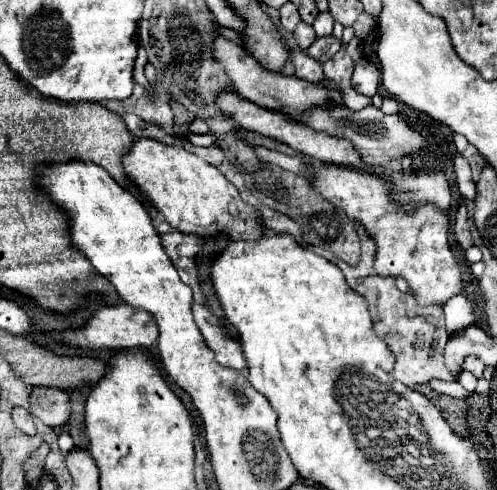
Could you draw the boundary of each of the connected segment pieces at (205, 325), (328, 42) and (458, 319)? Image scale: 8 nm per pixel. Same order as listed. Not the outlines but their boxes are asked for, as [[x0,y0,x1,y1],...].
[[193,304,247,370],[307,36,341,62],[443,294,476,334]]

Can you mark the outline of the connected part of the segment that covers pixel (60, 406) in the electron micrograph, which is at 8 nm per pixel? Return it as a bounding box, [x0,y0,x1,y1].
[29,388,69,426]

